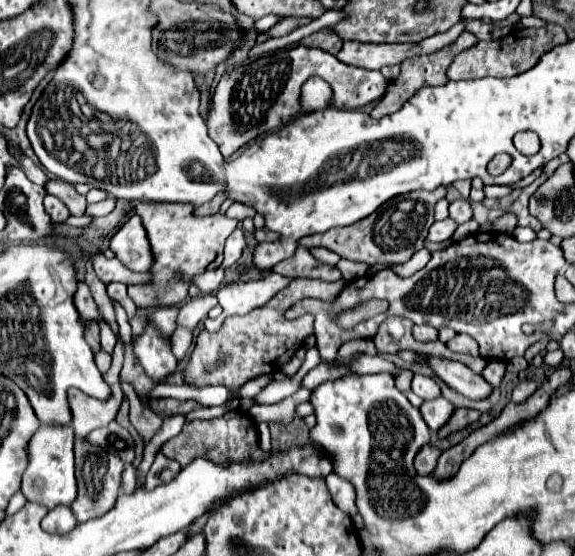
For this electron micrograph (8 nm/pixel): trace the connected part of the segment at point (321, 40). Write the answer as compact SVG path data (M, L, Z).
M321 28L311 36L305 36L301 44L311 46L311 48L321 48L327 50L329 54L337 54L341 50L341 38L331 30L331 28Z

